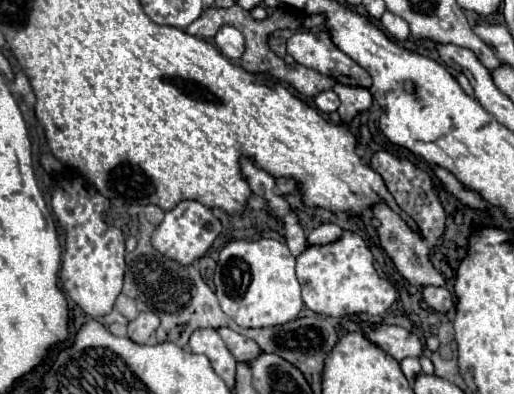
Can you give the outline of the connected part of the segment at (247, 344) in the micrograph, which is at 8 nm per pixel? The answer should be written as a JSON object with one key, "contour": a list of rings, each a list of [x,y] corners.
{"contour":[[[221,328],[217,332],[219,332],[219,336],[225,342],[225,346],[229,348],[229,352],[233,354],[233,358],[237,362],[251,362],[251,360],[255,360],[261,354],[259,346],[253,340],[241,336],[237,332],[233,332],[231,328]]]}

